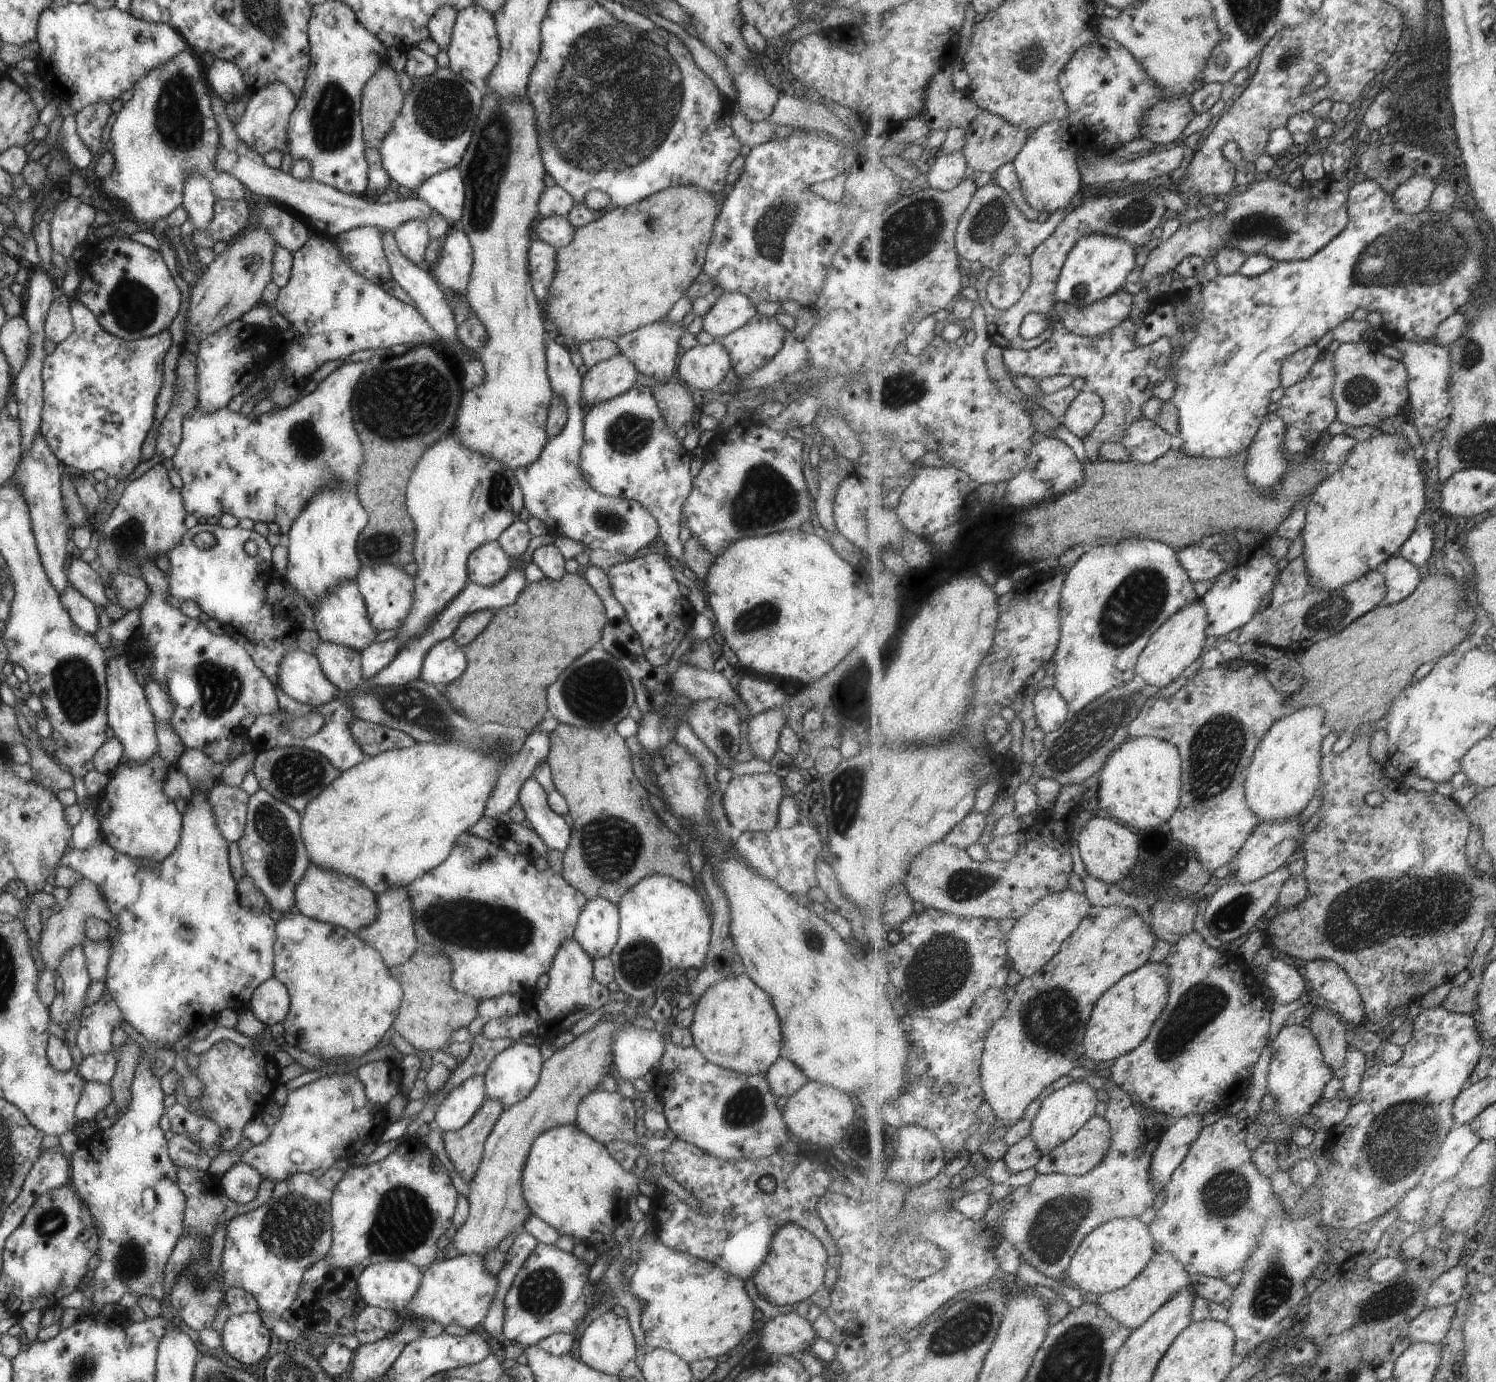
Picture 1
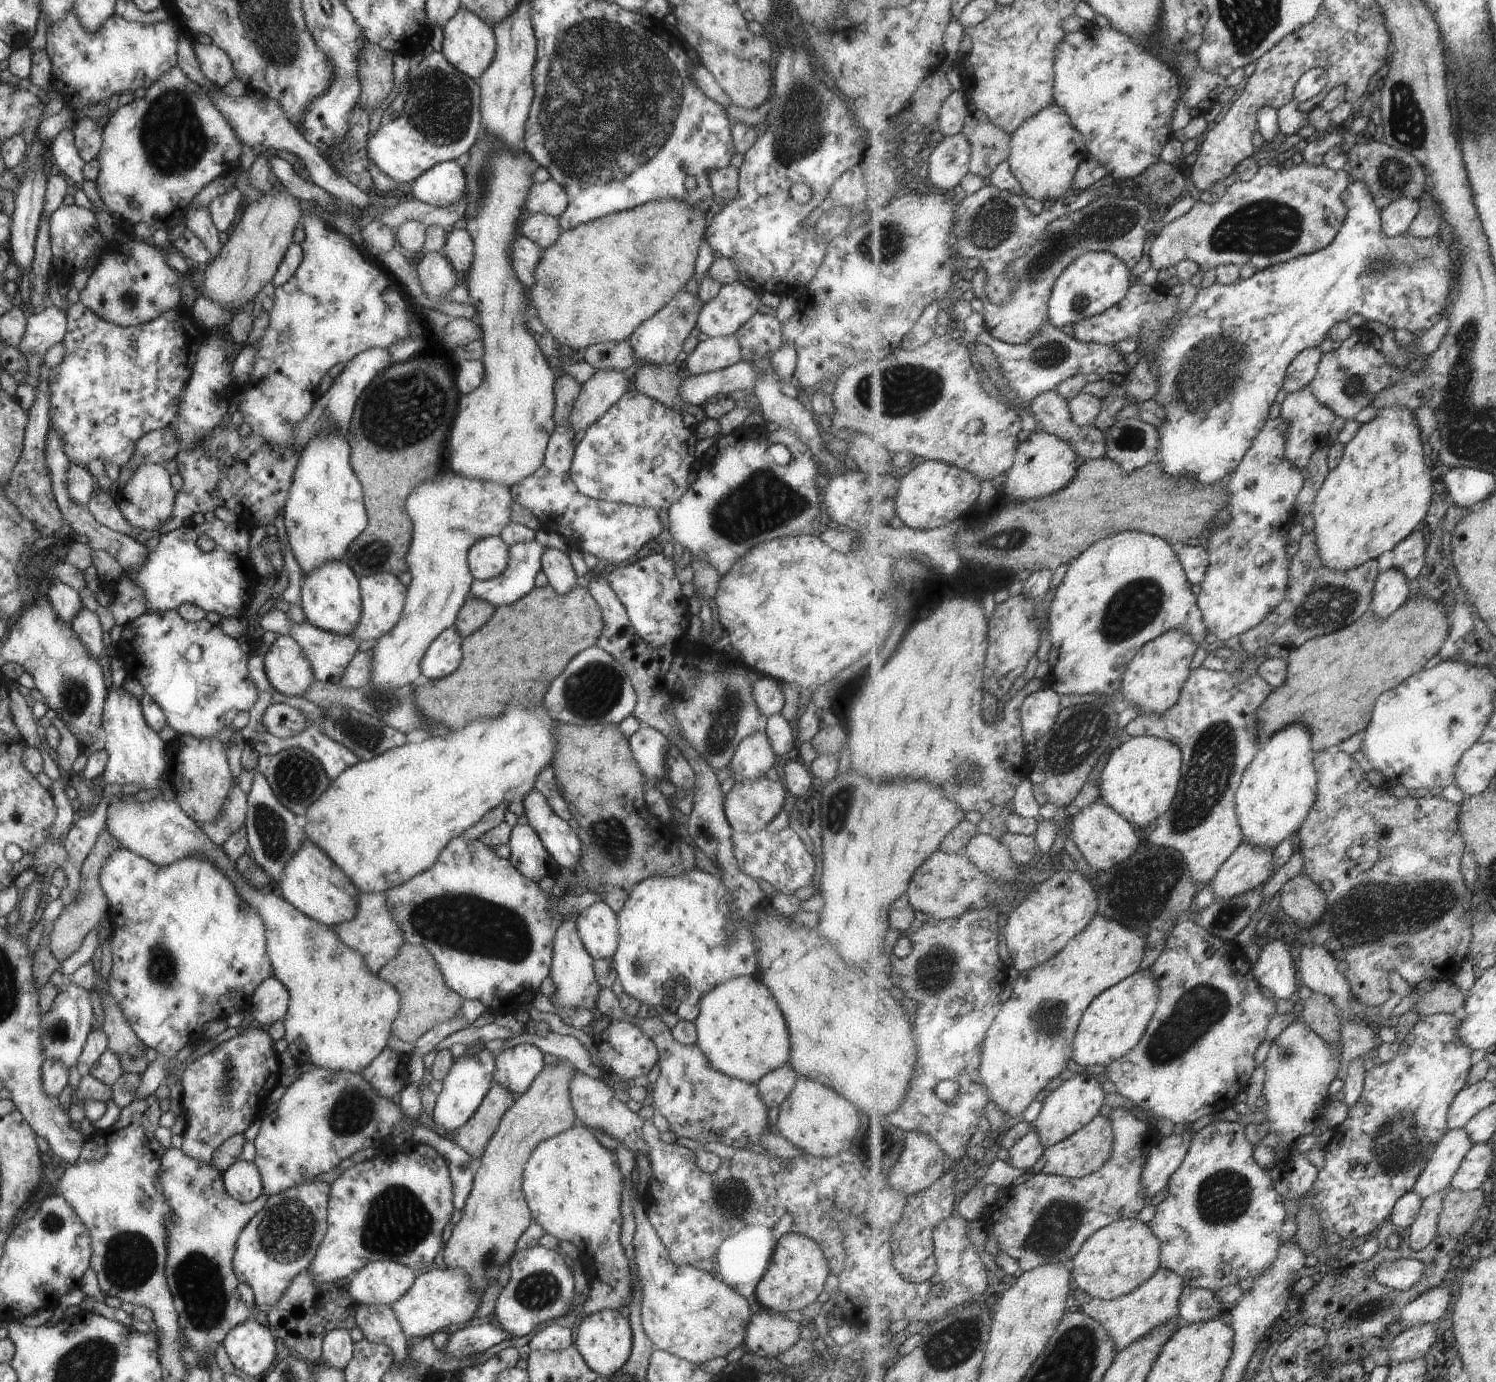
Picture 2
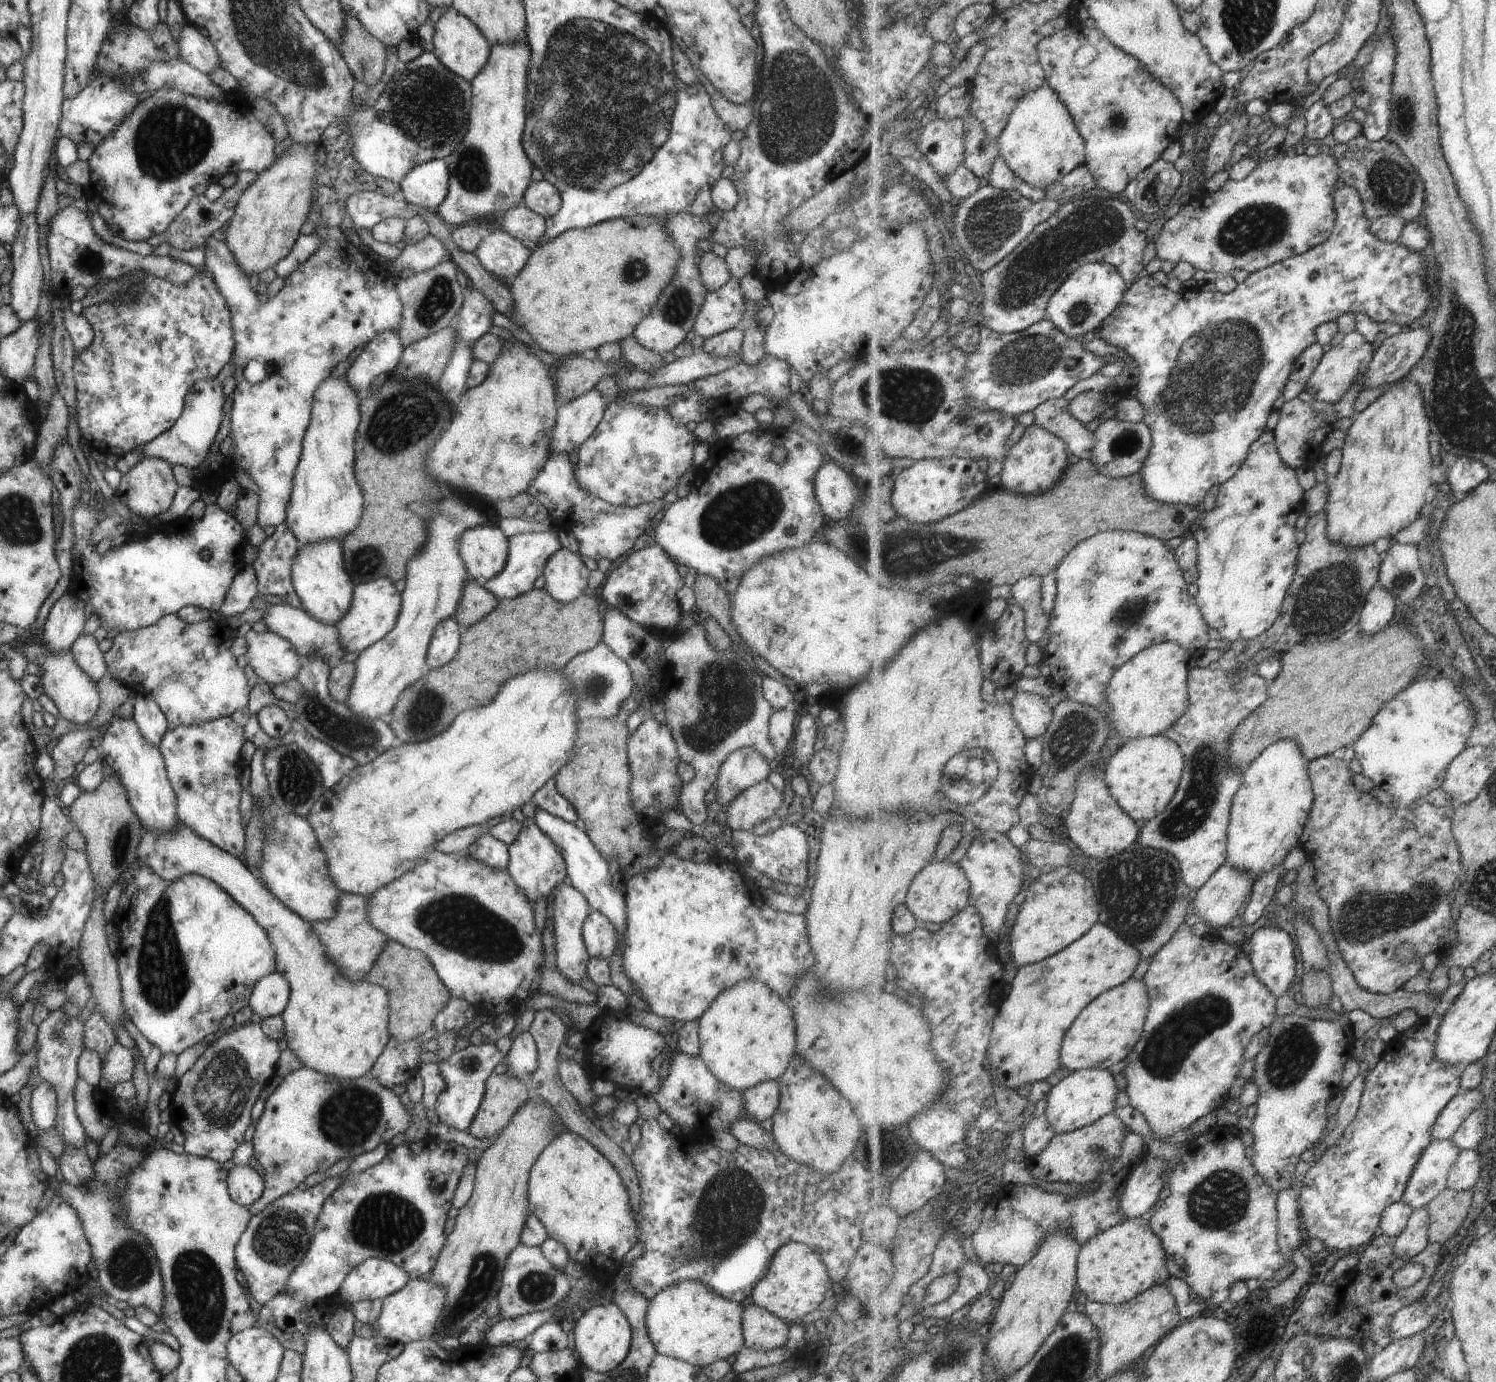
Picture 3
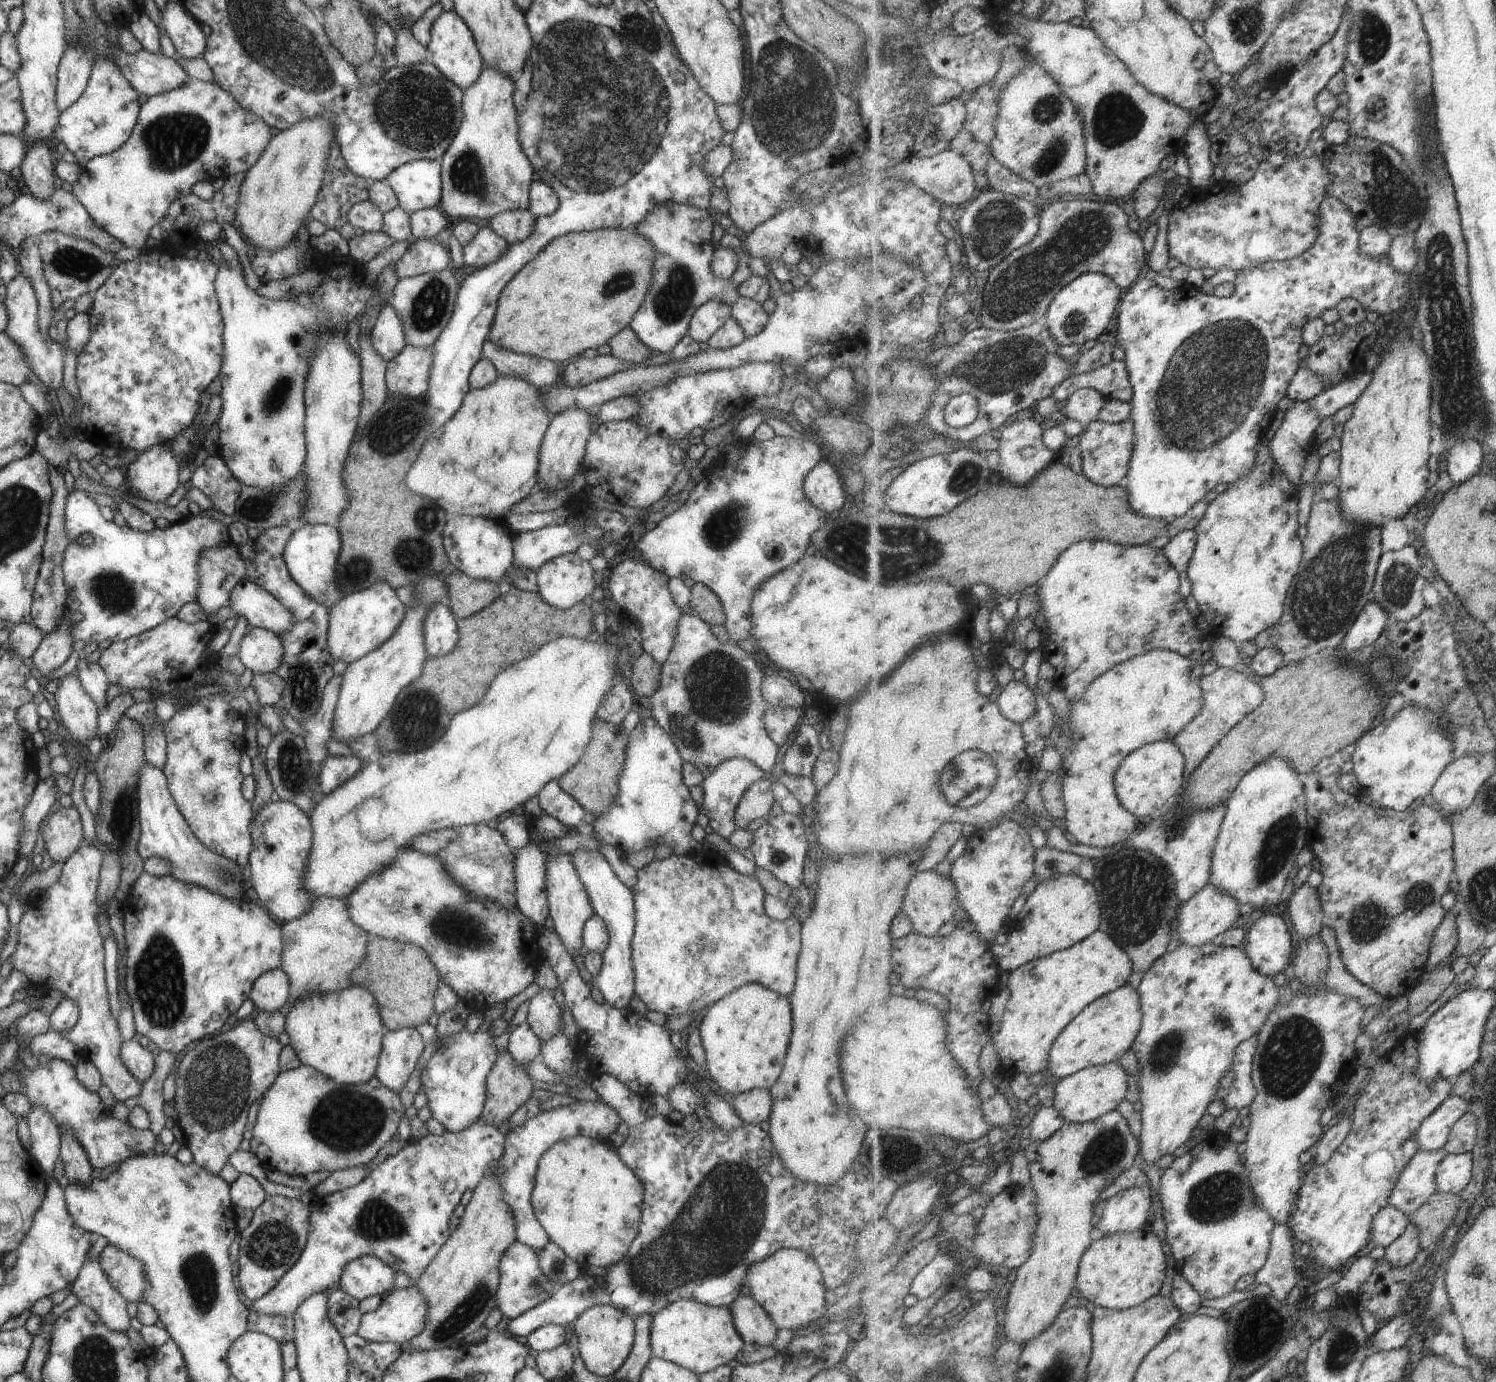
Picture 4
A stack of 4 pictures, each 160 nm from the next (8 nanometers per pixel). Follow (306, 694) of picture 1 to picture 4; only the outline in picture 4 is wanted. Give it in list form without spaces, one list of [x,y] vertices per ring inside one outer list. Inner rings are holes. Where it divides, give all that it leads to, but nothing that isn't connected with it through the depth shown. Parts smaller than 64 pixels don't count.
[[[251,627],[238,643],[239,660],[252,673],[274,673],[283,656],[279,635],[261,627]]]

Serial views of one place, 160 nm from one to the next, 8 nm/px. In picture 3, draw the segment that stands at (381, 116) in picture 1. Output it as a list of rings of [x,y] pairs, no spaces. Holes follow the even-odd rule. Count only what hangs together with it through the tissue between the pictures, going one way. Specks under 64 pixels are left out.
[[[343,14],[341,40],[339,40],[337,47],[355,83],[361,82],[361,84],[367,87],[377,84],[377,80],[381,78],[383,68],[385,67],[385,47],[381,45],[381,42],[377,41],[377,38],[367,33],[367,30],[361,26],[361,22],[358,22],[357,18],[353,18],[349,14]]]

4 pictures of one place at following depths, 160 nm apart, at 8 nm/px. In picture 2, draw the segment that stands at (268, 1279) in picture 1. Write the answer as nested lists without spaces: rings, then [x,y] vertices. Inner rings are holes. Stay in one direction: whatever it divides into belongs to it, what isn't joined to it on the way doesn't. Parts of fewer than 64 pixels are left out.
[[[317,1178],[316,1182],[303,1182],[273,1194],[237,1236],[233,1273],[238,1282],[247,1284],[253,1291],[258,1311],[269,1312],[292,1279],[309,1267],[325,1235],[329,1192],[330,1186]]]

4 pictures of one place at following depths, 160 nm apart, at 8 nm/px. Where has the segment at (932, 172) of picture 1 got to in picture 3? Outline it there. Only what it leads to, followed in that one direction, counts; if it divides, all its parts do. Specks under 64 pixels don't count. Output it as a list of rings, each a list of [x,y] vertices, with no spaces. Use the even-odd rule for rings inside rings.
[[[936,118],[915,135],[918,150],[941,178],[965,163],[964,118]]]

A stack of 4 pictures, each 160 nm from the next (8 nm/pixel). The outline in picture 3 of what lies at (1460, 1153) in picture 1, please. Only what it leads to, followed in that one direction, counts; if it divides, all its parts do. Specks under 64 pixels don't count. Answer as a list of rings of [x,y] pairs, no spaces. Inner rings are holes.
[[[1452,1140],[1432,1141],[1417,1162],[1416,1173],[1408,1183],[1403,1202],[1415,1210],[1427,1207],[1440,1196],[1448,1189],[1451,1168],[1457,1164],[1461,1152]]]

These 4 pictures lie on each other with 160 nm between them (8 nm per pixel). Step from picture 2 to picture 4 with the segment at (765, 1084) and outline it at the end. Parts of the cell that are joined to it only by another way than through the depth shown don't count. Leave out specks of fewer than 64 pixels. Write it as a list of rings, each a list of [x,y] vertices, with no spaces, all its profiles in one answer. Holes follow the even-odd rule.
[[[756,1088],[743,1091],[738,1095],[728,1097],[733,1112],[744,1123],[758,1125],[768,1118],[771,1110],[772,1098],[766,1088]]]

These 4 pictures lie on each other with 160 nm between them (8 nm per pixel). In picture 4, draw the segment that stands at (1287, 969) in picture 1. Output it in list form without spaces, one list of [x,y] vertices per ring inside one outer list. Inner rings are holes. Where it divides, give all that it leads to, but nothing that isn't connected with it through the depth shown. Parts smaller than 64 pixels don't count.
[[[1268,909],[1263,916],[1247,927],[1247,938],[1244,945],[1244,951],[1249,955],[1253,966],[1256,967],[1261,974],[1275,978],[1277,974],[1281,974],[1289,964],[1293,957],[1293,938],[1289,933],[1289,926],[1285,924],[1285,917],[1278,914],[1275,909]]]

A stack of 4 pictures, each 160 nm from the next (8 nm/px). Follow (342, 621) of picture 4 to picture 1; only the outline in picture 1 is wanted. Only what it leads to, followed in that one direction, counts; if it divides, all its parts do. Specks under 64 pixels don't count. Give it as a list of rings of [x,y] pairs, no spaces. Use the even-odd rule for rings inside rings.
[[[382,564],[374,567],[361,566],[354,581],[363,597],[369,624],[377,633],[403,624],[413,602],[414,576],[391,564]]]

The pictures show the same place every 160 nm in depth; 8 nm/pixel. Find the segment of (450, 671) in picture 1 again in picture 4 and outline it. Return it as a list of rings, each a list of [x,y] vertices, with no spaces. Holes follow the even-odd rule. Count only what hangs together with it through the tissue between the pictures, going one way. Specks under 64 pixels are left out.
[[[434,603],[426,612],[422,633],[427,656],[440,657],[453,650],[458,632],[456,618],[447,604]]]

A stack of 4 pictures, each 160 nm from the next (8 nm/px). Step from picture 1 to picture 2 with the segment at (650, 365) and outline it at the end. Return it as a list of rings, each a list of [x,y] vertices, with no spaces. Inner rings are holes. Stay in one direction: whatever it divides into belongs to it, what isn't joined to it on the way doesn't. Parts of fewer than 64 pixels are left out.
[[[684,287],[673,294],[669,302],[665,302],[660,310],[657,310],[653,316],[647,318],[637,329],[630,335],[630,346],[634,350],[635,357],[639,362],[651,362],[661,366],[672,368],[672,364],[682,351],[682,344],[690,334],[691,329],[696,326],[696,319],[702,303],[697,295],[690,294]]]

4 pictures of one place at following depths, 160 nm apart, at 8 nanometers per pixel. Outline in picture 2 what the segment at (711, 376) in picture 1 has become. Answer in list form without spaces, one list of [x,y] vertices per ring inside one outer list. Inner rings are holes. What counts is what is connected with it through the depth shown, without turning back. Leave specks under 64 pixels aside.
[[[735,334],[708,337],[698,342],[693,351],[685,358],[685,366],[691,375],[704,374],[726,368],[740,361],[741,348]]]

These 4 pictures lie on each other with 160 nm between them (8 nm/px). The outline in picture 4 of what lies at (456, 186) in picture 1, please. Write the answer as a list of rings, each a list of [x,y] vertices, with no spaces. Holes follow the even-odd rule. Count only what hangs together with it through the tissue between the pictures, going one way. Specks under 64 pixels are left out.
[[[415,159],[392,170],[385,178],[406,213],[437,206],[441,192],[438,159]]]

